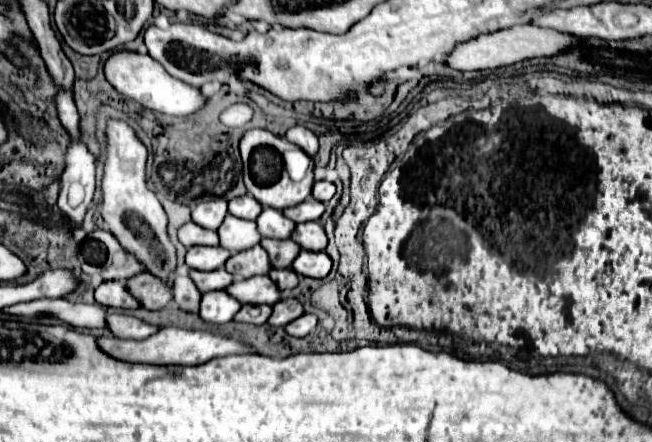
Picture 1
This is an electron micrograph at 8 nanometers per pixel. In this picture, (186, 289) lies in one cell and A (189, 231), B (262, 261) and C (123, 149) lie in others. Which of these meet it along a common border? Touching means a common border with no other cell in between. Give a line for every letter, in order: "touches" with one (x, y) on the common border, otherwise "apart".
A: apart
B: apart
C: touches (174, 278)

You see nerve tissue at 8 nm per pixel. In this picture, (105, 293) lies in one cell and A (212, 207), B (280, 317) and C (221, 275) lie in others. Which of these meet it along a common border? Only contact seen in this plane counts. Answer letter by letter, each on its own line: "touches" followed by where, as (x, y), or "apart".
A: apart
B: apart
C: apart

